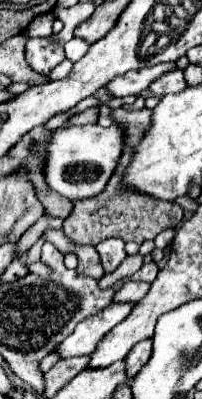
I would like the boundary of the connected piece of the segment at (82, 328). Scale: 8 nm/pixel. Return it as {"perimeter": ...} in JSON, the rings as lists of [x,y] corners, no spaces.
{"perimeter":[[[131,303],[107,305],[103,311],[81,321],[75,327],[75,331],[55,347],[55,353],[63,359],[77,357],[77,355],[91,355],[91,349],[95,349],[95,341],[99,341],[99,337],[103,337],[103,333],[109,333],[113,329],[113,325],[123,321],[123,317],[127,317],[127,313],[131,313],[129,309],[133,309]]]}

